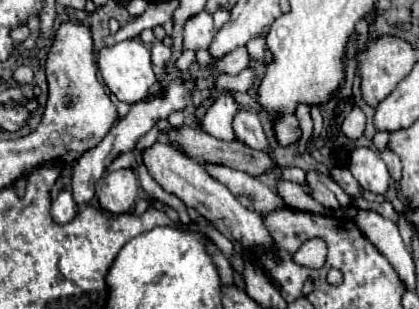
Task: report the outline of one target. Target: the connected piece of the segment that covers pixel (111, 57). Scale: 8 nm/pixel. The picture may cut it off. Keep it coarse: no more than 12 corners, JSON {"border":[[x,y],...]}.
{"border":[[139,38],[99,52],[99,70],[121,102],[141,102],[157,82]]}

